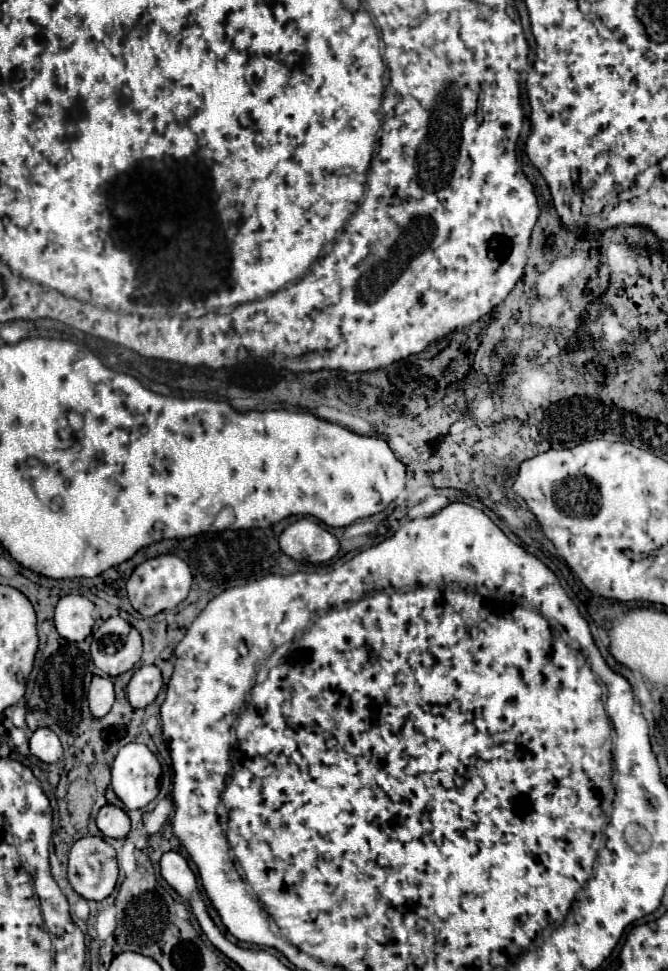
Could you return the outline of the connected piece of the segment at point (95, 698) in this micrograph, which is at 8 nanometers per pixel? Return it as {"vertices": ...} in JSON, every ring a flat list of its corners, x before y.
{"vertices":[[95,675,89,687,89,709,95,717,105,717,115,701,115,691,113,691,113,683,107,677,99,677]]}

